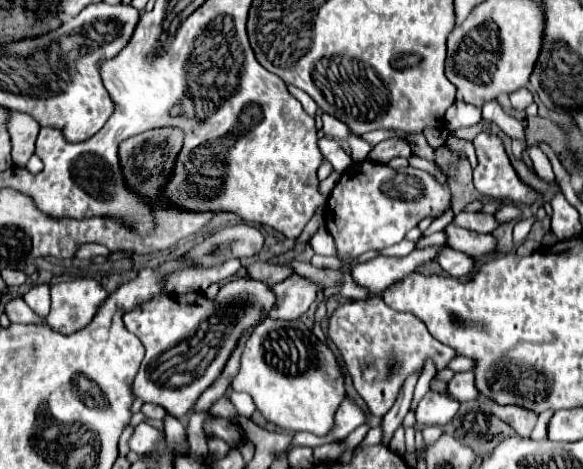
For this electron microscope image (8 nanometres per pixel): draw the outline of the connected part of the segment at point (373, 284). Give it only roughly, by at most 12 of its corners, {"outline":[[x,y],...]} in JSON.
{"outline":[[446,246],[416,248],[404,258],[378,256],[358,264],[352,278],[384,288],[432,262]]}

